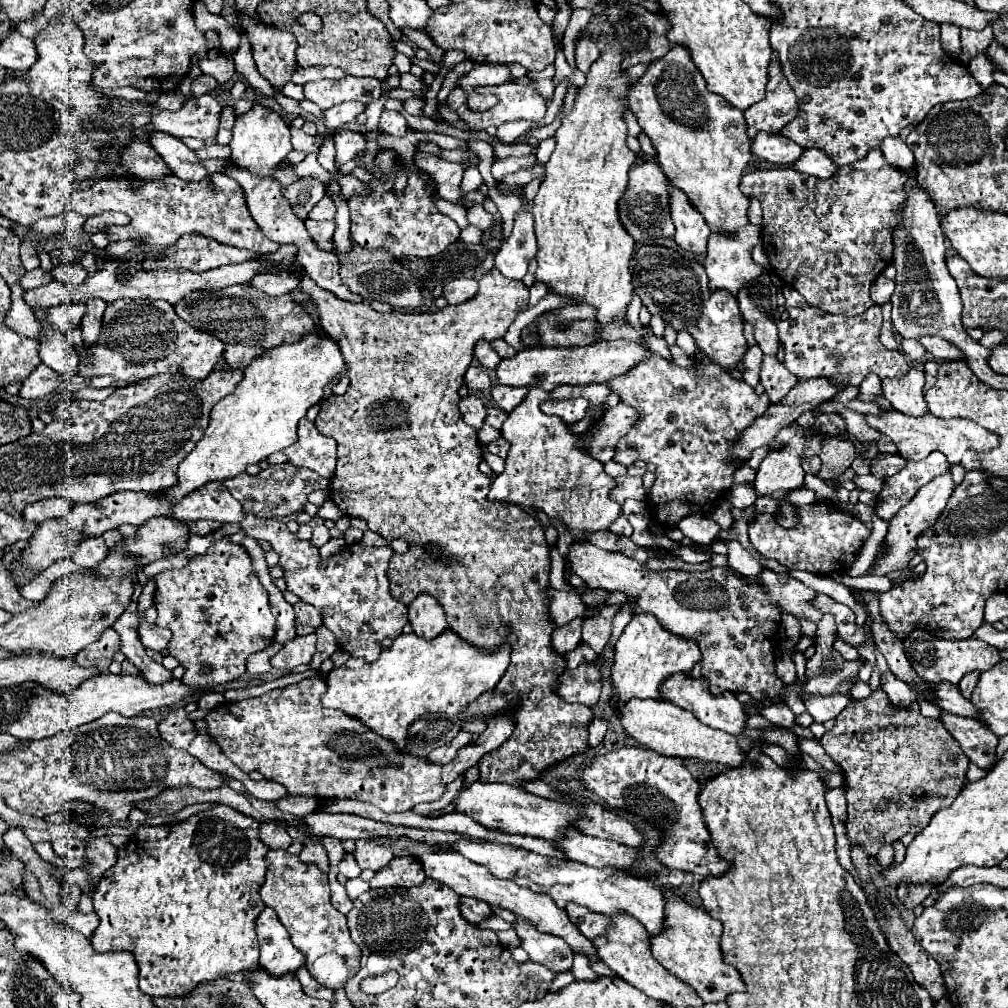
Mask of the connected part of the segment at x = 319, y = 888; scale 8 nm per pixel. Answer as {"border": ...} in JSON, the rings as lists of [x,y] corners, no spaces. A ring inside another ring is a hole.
{"border":[[[287,850],[269,852],[265,884],[259,894],[265,906],[271,906],[277,912],[277,918],[291,934],[291,942],[305,954],[307,970],[319,984],[341,990],[347,980],[359,972],[361,950],[349,936],[347,918],[331,906],[327,874],[315,864],[301,862],[299,856],[293,856]]]}

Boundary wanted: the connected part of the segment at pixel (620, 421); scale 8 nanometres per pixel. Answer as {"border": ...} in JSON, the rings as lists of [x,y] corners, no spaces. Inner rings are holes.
{"border":[[[619,402],[607,410],[603,420],[593,428],[593,434],[583,444],[583,448],[591,452],[593,458],[609,462],[615,454],[617,440],[625,436],[633,424],[637,424],[637,410],[625,402]]]}

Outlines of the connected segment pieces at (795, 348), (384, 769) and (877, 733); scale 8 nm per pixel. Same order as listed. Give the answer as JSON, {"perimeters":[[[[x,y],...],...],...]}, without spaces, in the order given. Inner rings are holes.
{"perimeters":[[[[783,286],[785,294],[785,310],[789,312],[787,320],[779,322],[779,340],[785,344],[785,360],[789,372],[793,372],[799,380],[825,376],[837,386],[859,386],[869,372],[875,372],[879,378],[901,378],[907,374],[907,360],[899,350],[887,350],[879,342],[881,332],[881,306],[873,304],[867,312],[843,318],[821,308],[815,308],[795,292],[795,288]]],[[[309,678],[285,688],[275,688],[257,698],[227,702],[205,716],[207,734],[235,766],[243,772],[259,770],[265,780],[283,784],[289,796],[313,796],[319,800],[355,798],[371,802],[383,812],[407,812],[415,804],[435,802],[447,792],[447,786],[441,782],[441,764],[399,752],[395,744],[377,732],[371,732],[361,720],[355,720],[345,712],[335,712],[333,708],[323,708],[323,692],[327,692],[325,680]]],[[[875,690],[869,698],[853,700],[837,716],[835,726],[819,740],[825,752],[843,770],[843,786],[847,790],[845,830],[851,846],[861,846],[869,856],[875,856],[883,844],[899,840],[907,832],[925,828],[939,808],[947,808],[965,786],[969,758],[959,742],[951,736],[945,724],[937,718],[925,718],[919,712],[919,702],[905,708],[891,704],[883,690]]]]}

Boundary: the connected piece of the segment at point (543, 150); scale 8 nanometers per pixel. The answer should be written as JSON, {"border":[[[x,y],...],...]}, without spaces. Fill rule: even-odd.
{"border":[[[555,138],[543,140],[543,142],[539,144],[539,148],[537,148],[537,160],[543,162],[543,164],[547,164],[547,160],[549,160],[549,156],[551,156],[553,150],[555,150]]]}

